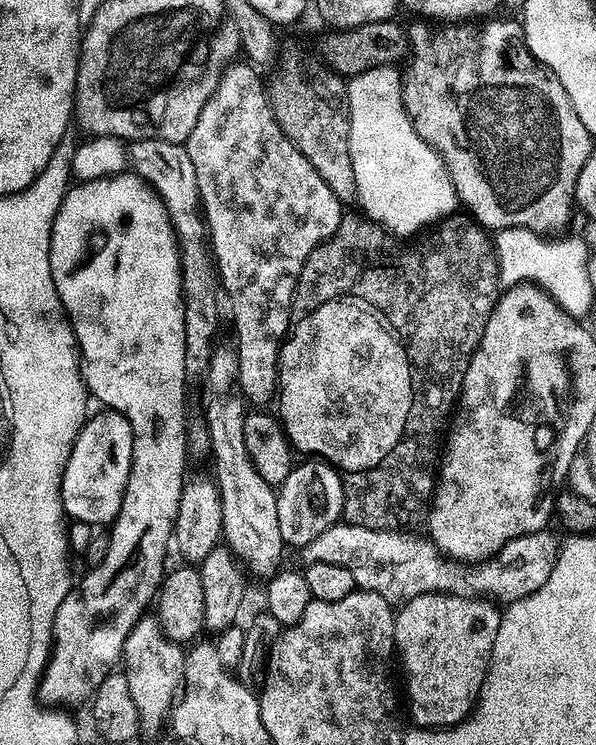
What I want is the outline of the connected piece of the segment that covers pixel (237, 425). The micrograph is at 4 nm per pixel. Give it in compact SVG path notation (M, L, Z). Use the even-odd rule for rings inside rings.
M217 343L210 354L202 377L204 383L204 424L208 427L208 440L212 443L212 456L216 459L214 479L222 502L223 539L227 545L248 559L258 575L271 578L281 567L286 545L282 530L278 530L277 489L258 474L246 450L244 418L246 401L238 382L238 354L233 345Z

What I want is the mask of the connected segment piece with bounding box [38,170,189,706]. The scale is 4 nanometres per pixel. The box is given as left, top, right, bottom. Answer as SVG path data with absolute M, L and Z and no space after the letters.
M125 170L120 173L119 176L107 176L106 178L98 178L97 180L86 180L83 182L76 182L69 187L68 192L64 195L64 201L62 206L58 210L58 214L54 218L54 226L52 227L52 237L50 238L50 274L54 278L54 286L58 290L58 298L62 302L64 307L64 312L68 316L68 321L72 323L72 333L76 336L76 347L78 349L78 355L80 358L80 376L84 380L84 386L88 390L89 397L93 401L96 400L100 403L100 406L103 406L105 409L117 412L124 416L126 422L130 422L132 427L132 461L130 462L130 478L124 484L124 493L122 494L122 506L116 509L116 514L114 519L111 521L110 529L107 533L108 537L108 549L106 550L106 558L103 562L100 563L97 568L85 571L82 576L82 581L78 586L73 587L72 591L68 593L68 596L62 602L62 606L58 606L58 614L54 618L54 626L52 627L52 651L50 653L50 659L48 662L48 667L44 669L44 675L40 681L40 690L39 697L45 705L48 706L64 706L64 703L69 700L72 704L80 704L83 702L91 701L92 697L95 696L98 686L102 681L108 677L108 673L113 671L117 667L118 661L124 655L124 643L126 638L133 625L140 620L140 617L147 611L146 604L150 601L153 601L154 595L157 593L161 585L161 581L166 575L166 567L164 568L164 555L167 554L168 548L170 552L169 541L173 539L175 530L176 530L176 515L178 514L178 502L182 498L182 490L186 483L186 475L184 476L184 467L188 464L188 432L184 429L184 380L189 379L188 371L186 370L186 326L184 325L184 303L180 295L182 294L182 278L180 277L180 251L176 245L176 235L172 229L172 223L168 217L168 211L166 210L164 203L160 200L160 195L146 183L141 176L133 174L131 171Z

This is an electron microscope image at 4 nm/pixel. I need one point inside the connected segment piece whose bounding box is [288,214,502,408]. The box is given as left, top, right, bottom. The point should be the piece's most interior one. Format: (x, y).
(458, 281)

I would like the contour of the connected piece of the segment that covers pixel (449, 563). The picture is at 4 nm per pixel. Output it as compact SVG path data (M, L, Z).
M337 522L307 544L302 549L302 556L308 562L334 562L334 566L346 566L346 570L354 574L357 589L378 594L393 606L405 604L427 592L487 598L500 606L515 604L536 593L550 578L556 565L558 540L548 530L515 536L492 556L475 562L449 558L427 535L415 536L414 533L412 530L387 532Z

